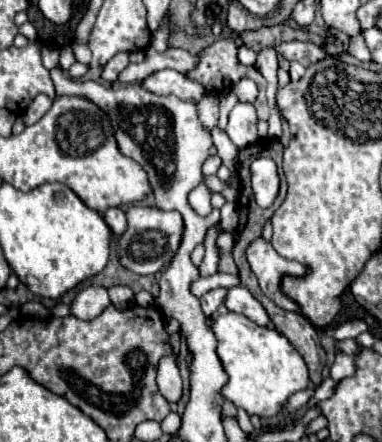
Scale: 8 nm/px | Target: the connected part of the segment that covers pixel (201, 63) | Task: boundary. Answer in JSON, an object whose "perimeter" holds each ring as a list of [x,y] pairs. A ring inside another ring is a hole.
{"perimeter":[[[220,38],[206,46],[198,54],[198,64],[194,70],[188,72],[190,78],[198,80],[207,92],[228,92],[231,84],[238,82],[240,78],[250,78],[258,84],[258,98],[256,98],[256,112],[258,120],[268,120],[268,104],[266,104],[266,80],[254,66],[242,66],[236,58],[236,44],[232,40]],[[206,80],[210,84],[206,84]]]}

